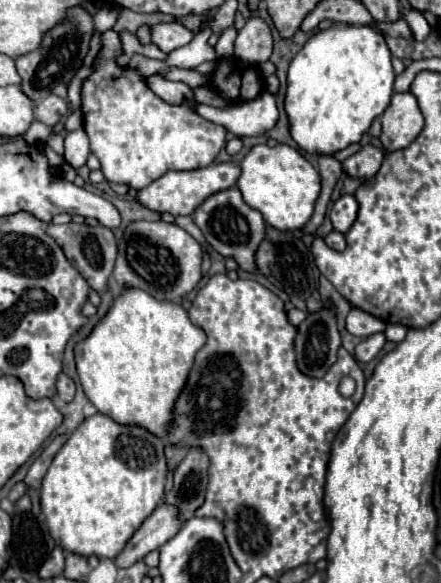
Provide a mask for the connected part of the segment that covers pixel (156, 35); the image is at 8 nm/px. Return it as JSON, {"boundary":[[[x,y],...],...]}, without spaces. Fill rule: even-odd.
{"boundary":[[[179,23],[153,25],[153,43],[165,53],[189,45],[193,37],[195,37],[195,33]]]}

